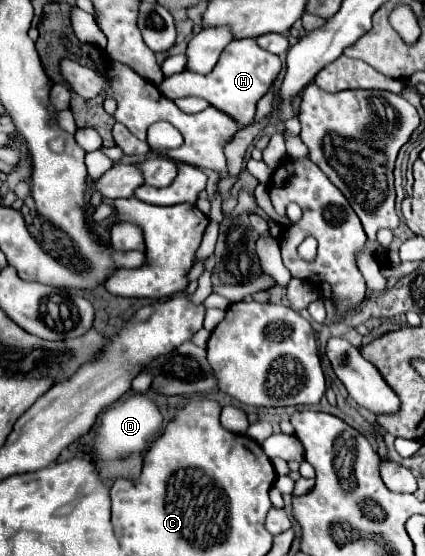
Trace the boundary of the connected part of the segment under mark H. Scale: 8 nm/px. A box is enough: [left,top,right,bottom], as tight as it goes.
[159,39,281,131]

